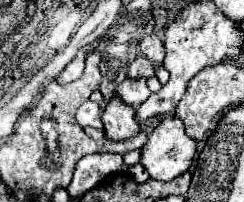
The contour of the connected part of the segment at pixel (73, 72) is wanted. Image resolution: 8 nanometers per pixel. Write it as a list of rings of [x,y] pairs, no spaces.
[[[79,51],[79,53],[75,55],[75,59],[59,73],[57,83],[59,83],[59,85],[67,85],[67,83],[77,81],[77,79],[81,77],[81,73],[83,73],[83,67],[85,67],[85,53]]]

